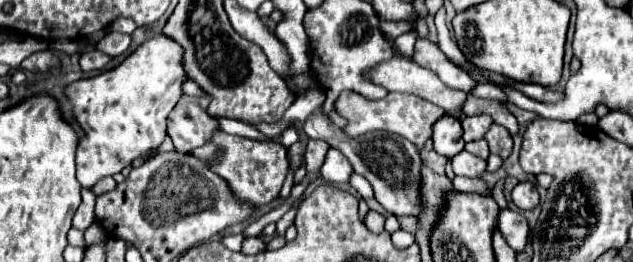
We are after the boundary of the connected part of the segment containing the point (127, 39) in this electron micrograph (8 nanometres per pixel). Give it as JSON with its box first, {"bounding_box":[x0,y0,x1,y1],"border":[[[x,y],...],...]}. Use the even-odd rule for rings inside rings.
{"bounding_box":[97,32,131,56],"border":[[[109,32],[99,44],[97,44],[97,50],[109,54],[109,56],[119,56],[123,54],[131,44],[131,36],[127,34],[119,34],[119,32]]]}

